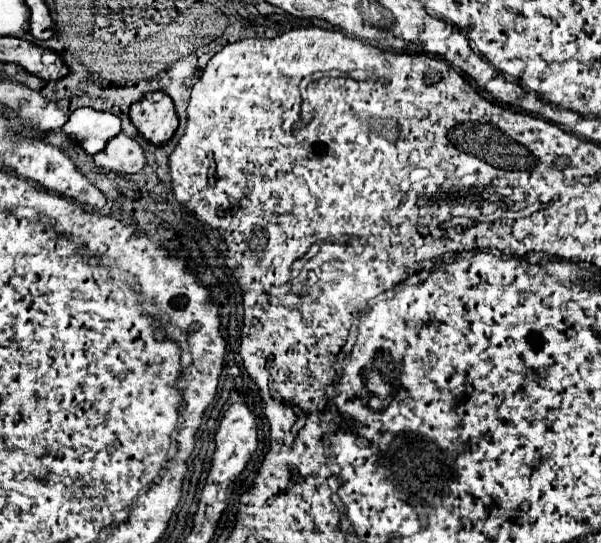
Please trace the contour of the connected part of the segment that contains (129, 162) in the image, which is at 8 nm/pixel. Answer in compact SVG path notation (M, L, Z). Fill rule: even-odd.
M120 132L102 152L94 154L94 162L98 168L112 170L116 174L134 174L144 166L144 152L136 140Z

